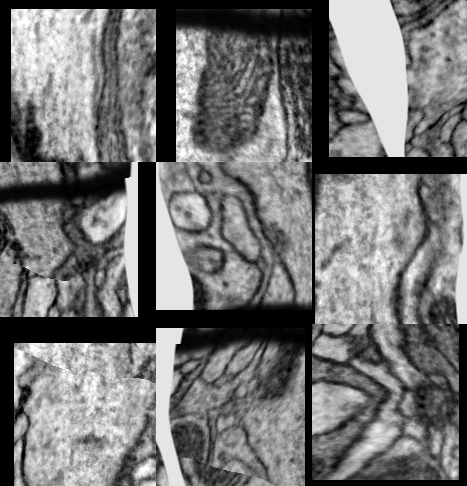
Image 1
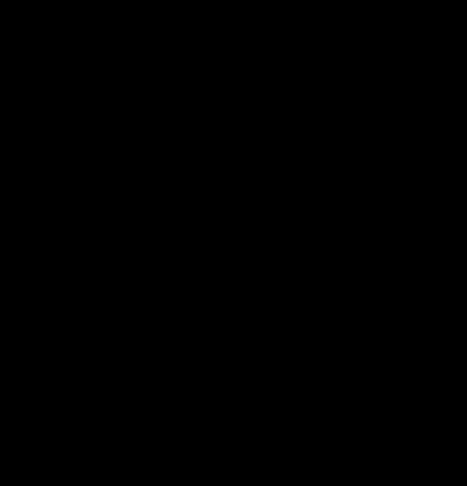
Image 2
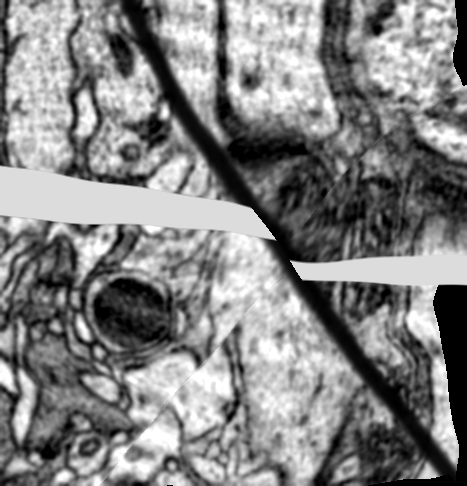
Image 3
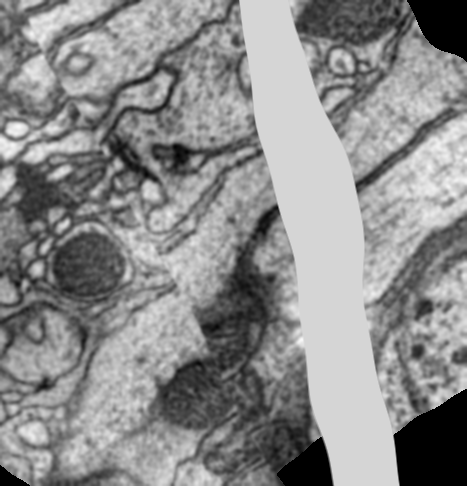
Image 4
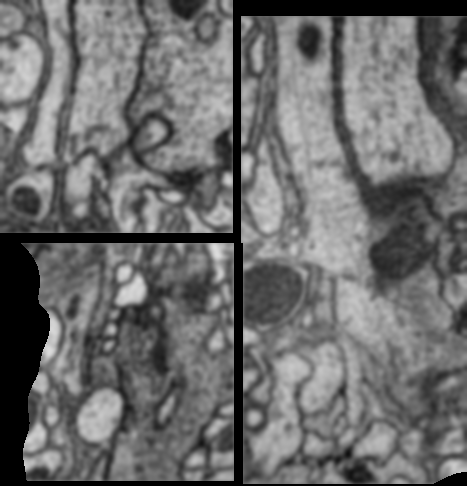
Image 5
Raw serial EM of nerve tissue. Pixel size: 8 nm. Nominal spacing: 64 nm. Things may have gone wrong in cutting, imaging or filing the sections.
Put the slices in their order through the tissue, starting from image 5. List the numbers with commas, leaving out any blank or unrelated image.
5, 4, 3, 1

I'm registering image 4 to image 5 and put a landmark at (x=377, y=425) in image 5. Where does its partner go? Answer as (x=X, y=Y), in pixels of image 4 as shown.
(x=39, y=427)

